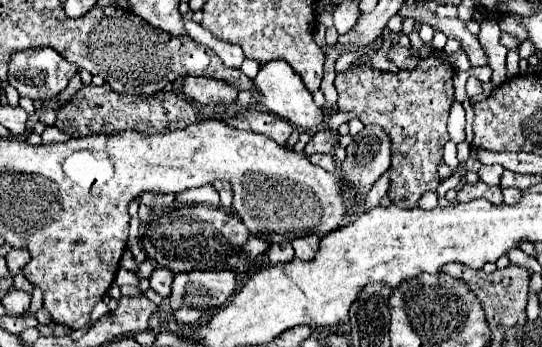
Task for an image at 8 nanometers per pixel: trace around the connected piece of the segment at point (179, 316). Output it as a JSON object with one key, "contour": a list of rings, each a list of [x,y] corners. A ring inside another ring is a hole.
{"contour":[[[179,309],[174,311],[170,315],[177,323],[184,323],[184,325],[190,325],[190,323],[198,323],[202,319],[202,311],[195,309]]]}

